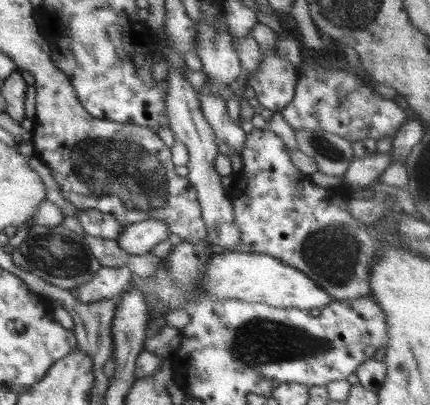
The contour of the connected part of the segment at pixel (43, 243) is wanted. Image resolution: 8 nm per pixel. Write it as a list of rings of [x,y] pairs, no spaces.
[[[63,223],[53,227],[34,225],[28,230],[25,241],[18,249],[31,262],[30,271],[38,278],[68,291],[92,280],[101,267],[84,242],[84,237],[66,229]]]

